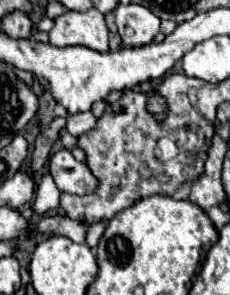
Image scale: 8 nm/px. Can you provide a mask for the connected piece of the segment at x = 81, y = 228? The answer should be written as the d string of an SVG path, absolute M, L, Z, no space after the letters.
M48 217L48 219L40 219L36 229L42 233L64 235L64 237L72 239L74 243L84 243L84 235L88 231L88 225L72 221L68 217Z

